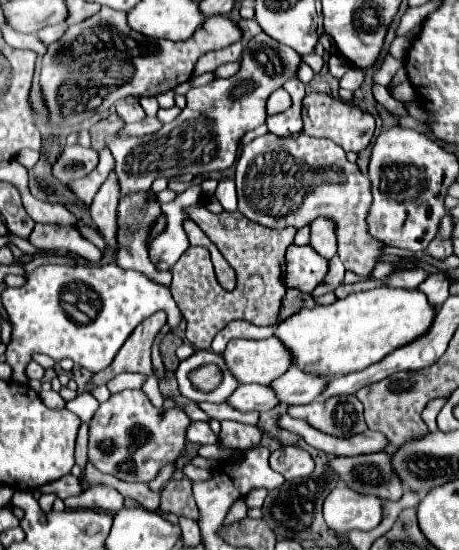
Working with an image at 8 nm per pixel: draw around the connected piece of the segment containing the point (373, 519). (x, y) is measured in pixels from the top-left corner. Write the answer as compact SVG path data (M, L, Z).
M338 486L324 502L324 520L336 532L372 530L384 518L384 500L364 496L348 486Z

